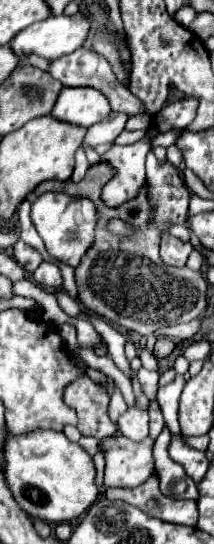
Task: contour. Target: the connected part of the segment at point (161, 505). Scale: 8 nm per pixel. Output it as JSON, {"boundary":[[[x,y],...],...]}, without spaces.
{"boundary":[[[150,477],[146,483],[134,489],[106,489],[108,499],[122,499],[150,517],[158,517],[176,525],[196,525],[198,507],[194,501],[178,501],[164,497],[158,489],[158,477]]]}

